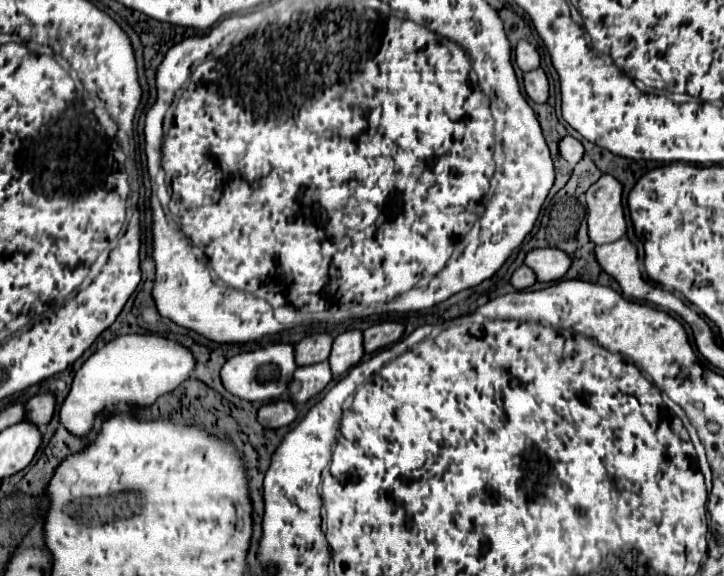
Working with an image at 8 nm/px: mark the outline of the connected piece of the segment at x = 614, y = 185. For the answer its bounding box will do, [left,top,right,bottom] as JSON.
[586,174,626,244]

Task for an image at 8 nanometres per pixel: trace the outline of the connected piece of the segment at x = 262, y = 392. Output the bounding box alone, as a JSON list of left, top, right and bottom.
[222,342,296,402]

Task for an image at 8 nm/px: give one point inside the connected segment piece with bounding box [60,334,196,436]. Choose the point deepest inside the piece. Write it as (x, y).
(132, 369)

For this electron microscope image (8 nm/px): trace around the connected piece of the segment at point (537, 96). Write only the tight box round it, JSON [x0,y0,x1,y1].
[524,68,548,104]

